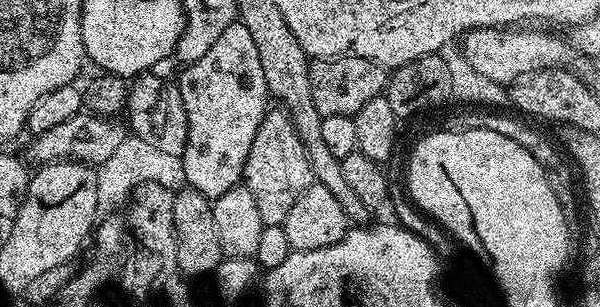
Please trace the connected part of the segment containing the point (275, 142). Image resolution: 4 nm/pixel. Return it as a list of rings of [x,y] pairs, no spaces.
[[[274,107],[263,116],[244,163],[241,180],[256,198],[256,208],[260,211],[263,225],[282,225],[284,219],[288,219],[292,203],[304,195],[308,186],[315,184],[306,148],[304,143],[300,143],[300,135],[296,135],[296,127],[285,109]]]

